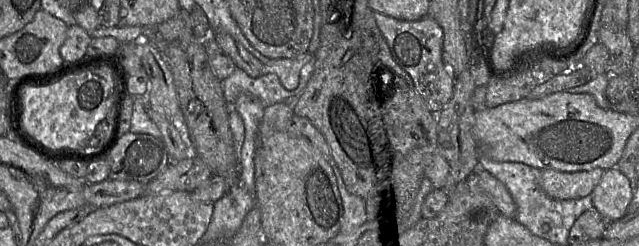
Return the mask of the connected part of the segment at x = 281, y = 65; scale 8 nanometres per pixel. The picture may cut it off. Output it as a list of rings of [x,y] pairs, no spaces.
[[[248,40],[239,42],[250,54],[262,62],[261,71],[264,74],[276,74],[282,86],[287,90],[293,90],[298,86],[301,68],[307,62],[314,62],[314,54],[308,52],[293,59],[268,59],[255,50]]]

